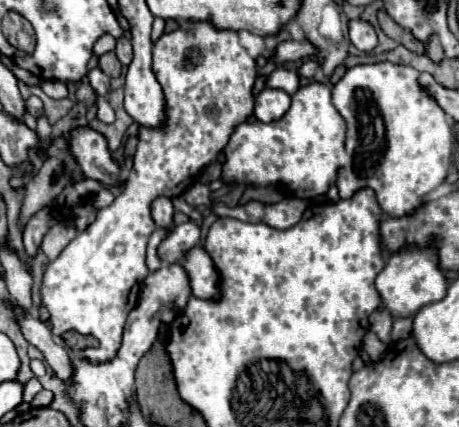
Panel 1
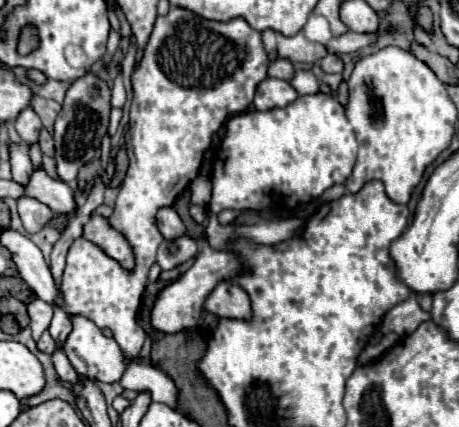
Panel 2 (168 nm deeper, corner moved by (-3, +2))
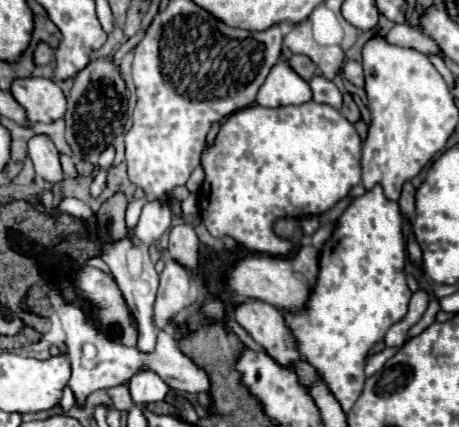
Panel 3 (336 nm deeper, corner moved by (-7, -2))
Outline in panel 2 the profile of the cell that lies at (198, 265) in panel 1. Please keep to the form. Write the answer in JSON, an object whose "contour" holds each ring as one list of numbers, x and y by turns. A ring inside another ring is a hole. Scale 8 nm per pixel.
{"contour":[[234,280,220,282,214,288,214,292,206,298,204,308,218,314,220,318,250,320,250,316,252,316,252,306,250,306,248,294]]}

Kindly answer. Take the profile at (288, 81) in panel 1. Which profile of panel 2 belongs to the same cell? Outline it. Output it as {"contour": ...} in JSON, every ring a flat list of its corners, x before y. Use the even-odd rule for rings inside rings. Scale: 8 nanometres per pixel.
{"contour":[[298,70,294,80,292,80,292,86,296,88,298,94,316,94,316,92,320,92,320,84,318,84,316,76,310,70]]}

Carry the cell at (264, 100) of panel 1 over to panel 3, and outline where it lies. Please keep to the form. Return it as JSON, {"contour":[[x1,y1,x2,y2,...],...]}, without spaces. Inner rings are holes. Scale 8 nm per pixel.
{"contour":[[278,62,276,68,268,74,268,80,260,86,256,102,266,108,276,106,290,106,290,104,304,104,312,98,310,86,302,80,288,62]]}

